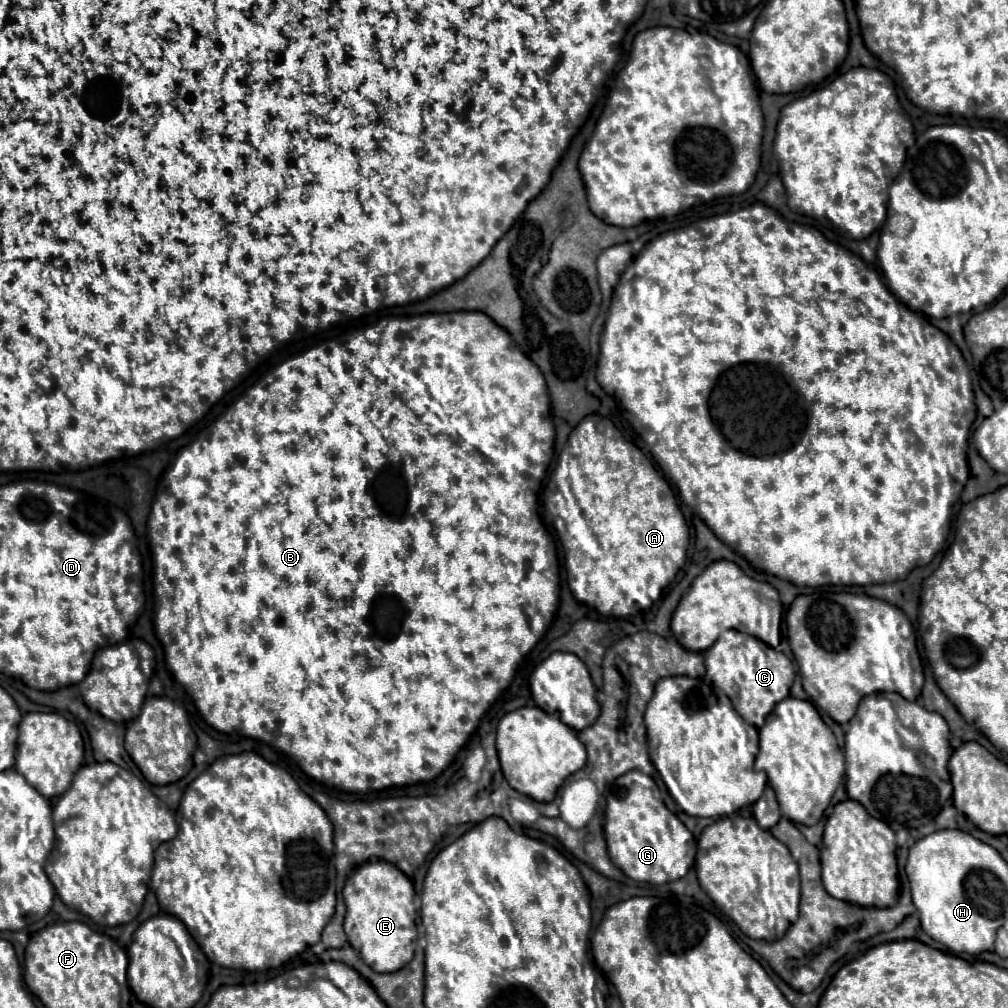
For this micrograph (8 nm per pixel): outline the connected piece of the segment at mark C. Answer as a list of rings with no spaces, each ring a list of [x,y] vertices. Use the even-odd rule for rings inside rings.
[[[726,630],[704,652],[706,678],[720,688],[734,704],[736,712],[752,726],[762,728],[768,712],[790,694],[794,682],[794,666],[782,652],[776,651],[750,634],[738,630]]]

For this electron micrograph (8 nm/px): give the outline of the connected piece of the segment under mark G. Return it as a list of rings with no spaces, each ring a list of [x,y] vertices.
[[[639,770],[618,778],[608,792],[604,836],[610,860],[632,880],[664,884],[682,878],[696,856],[696,840],[690,830],[666,808],[654,780]]]

